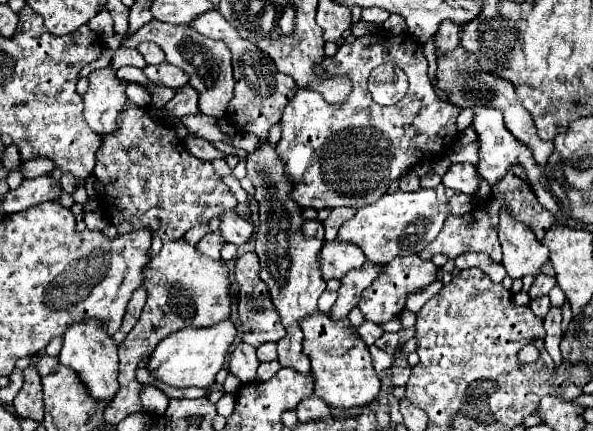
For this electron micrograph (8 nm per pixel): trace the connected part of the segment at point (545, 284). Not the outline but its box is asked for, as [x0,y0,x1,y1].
[529,273,557,299]

